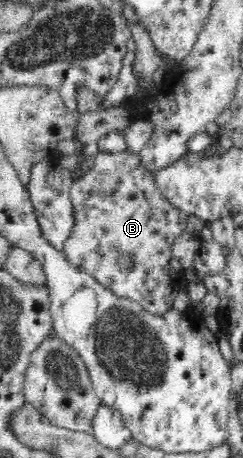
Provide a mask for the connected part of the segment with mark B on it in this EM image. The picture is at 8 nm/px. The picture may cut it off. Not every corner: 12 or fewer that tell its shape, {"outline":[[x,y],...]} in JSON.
{"outline":[[140,155],[75,176],[62,245],[153,316],[189,284],[172,243],[188,215]]}

